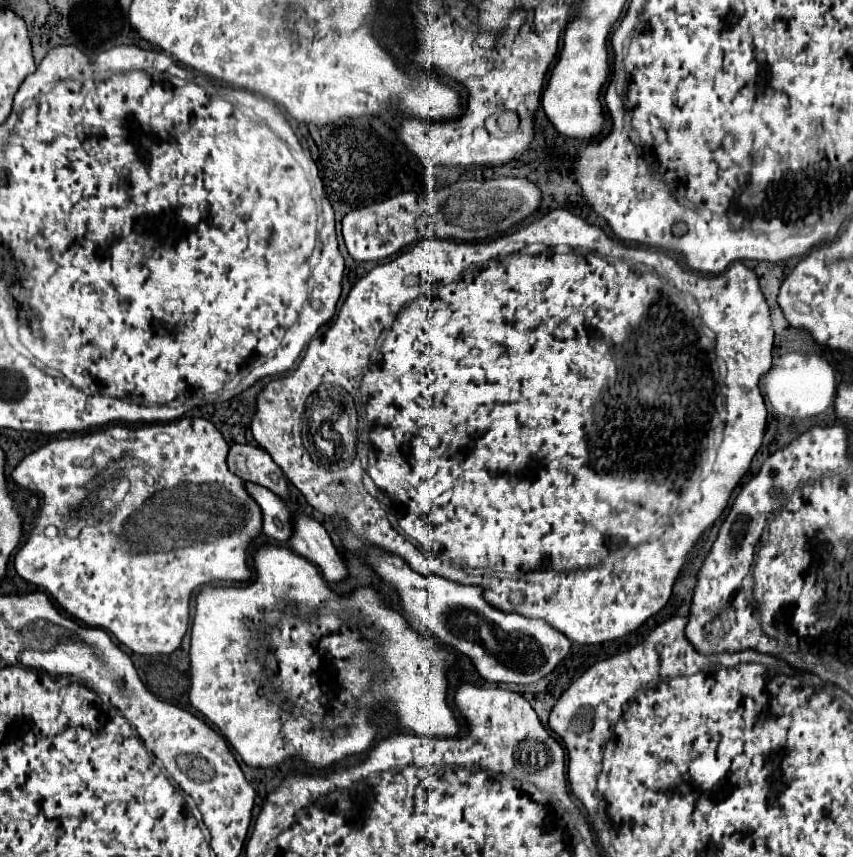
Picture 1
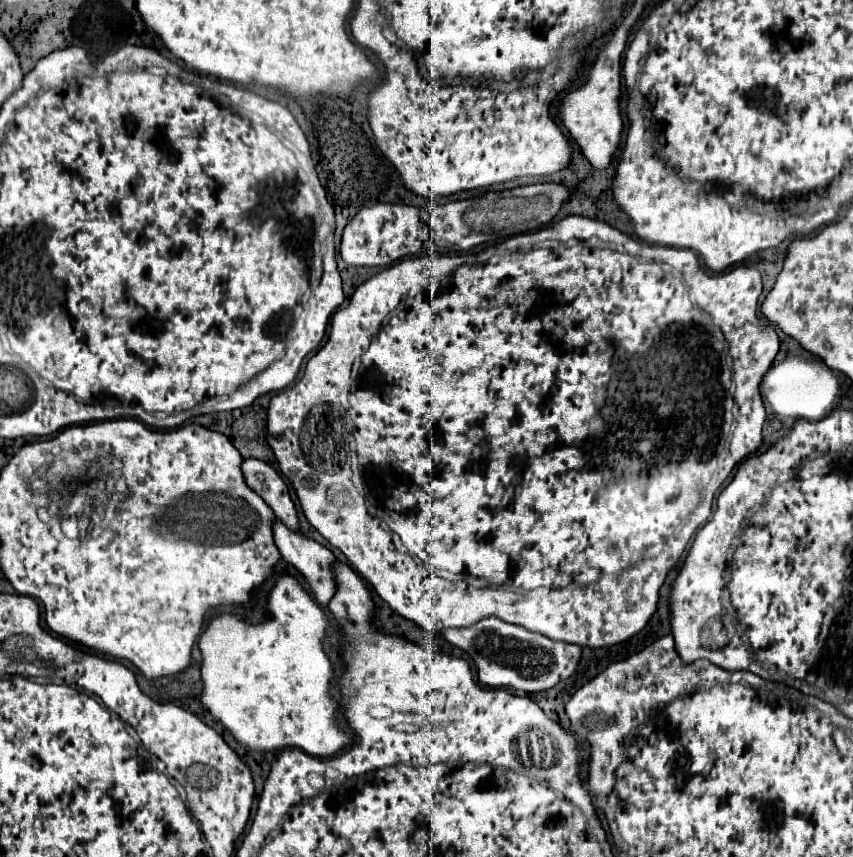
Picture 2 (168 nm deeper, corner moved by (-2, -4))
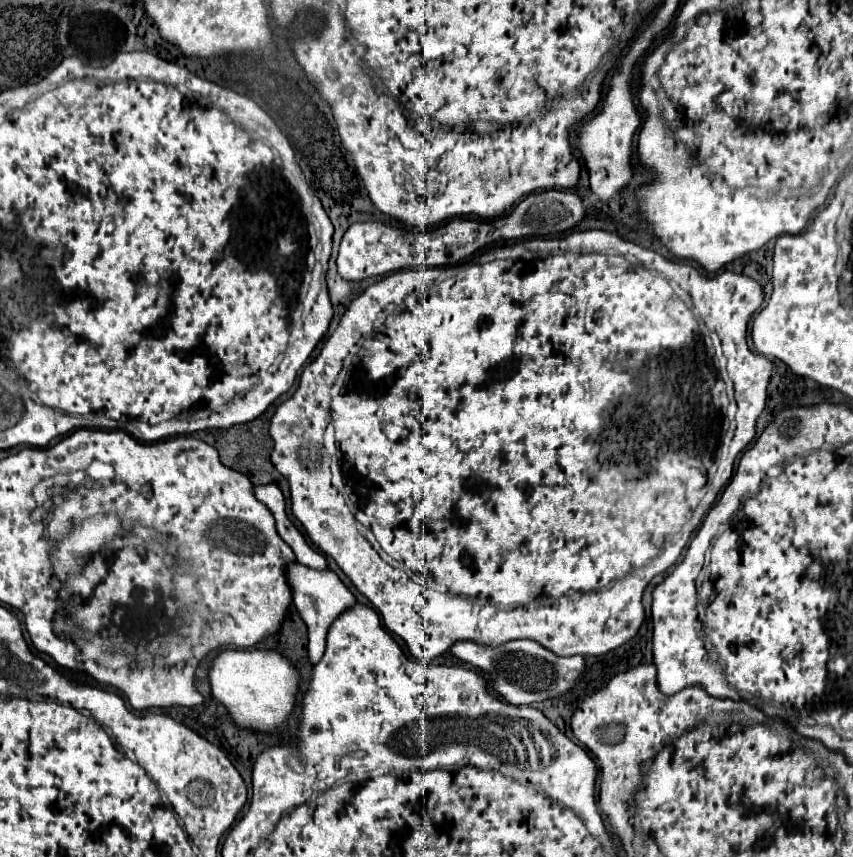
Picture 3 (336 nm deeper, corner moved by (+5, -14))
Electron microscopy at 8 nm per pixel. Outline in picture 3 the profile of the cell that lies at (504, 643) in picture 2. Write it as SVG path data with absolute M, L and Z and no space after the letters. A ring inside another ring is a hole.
M458 641L452 645L452 655L484 671L490 677L492 691L512 705L532 705L566 693L576 685L584 671L584 657L558 657L536 641L508 641L500 647L482 647L472 641Z

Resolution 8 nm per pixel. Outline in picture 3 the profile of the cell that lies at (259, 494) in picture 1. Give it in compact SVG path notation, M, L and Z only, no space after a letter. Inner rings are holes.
M292 561L292 563L286 565L284 573L286 573L286 581L288 581L290 591L292 591L292 601L294 601L298 613L302 615L302 619L304 619L304 623L308 627L308 655L310 655L310 661L316 665L324 655L328 627L336 619L336 615L340 615L350 605L354 605L356 599L350 593L350 589L338 579L338 575L334 571L330 571L330 569L316 571L312 567L304 567L298 561Z

